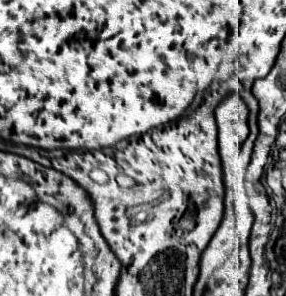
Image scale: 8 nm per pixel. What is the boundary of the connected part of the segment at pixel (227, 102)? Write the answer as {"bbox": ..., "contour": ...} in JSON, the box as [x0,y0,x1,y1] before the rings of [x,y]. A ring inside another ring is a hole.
{"bbox":[216,92,248,158],"contour":[[[238,92],[228,94],[216,108],[218,148],[222,158],[236,156],[248,136],[248,108]]]}

